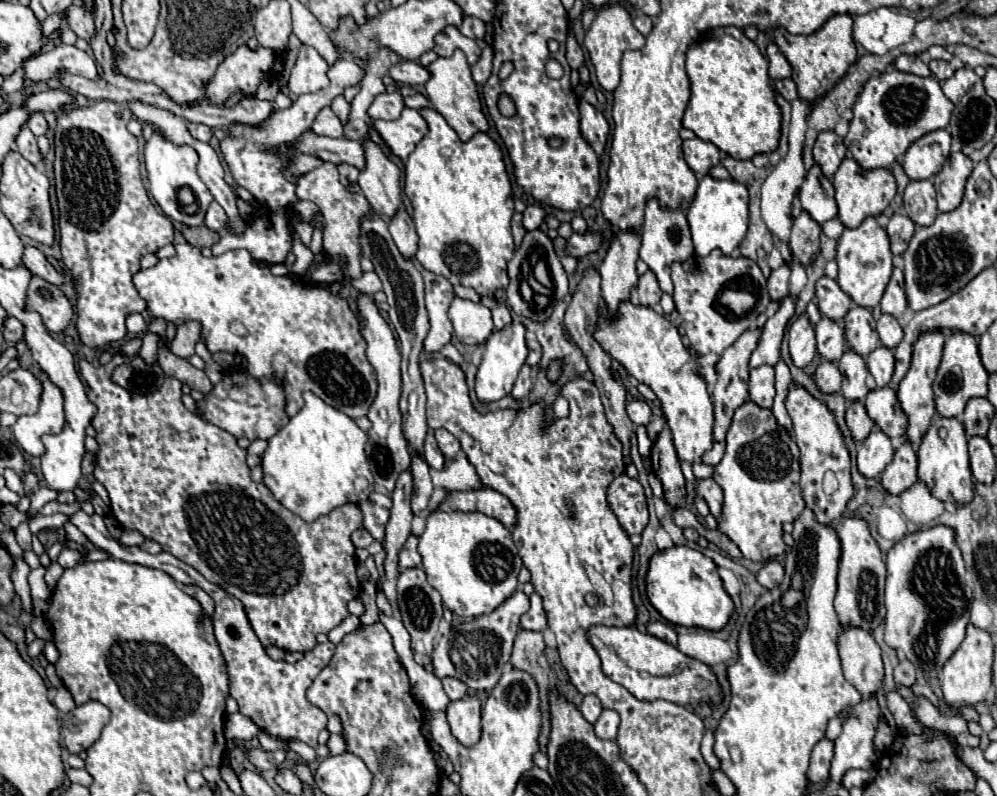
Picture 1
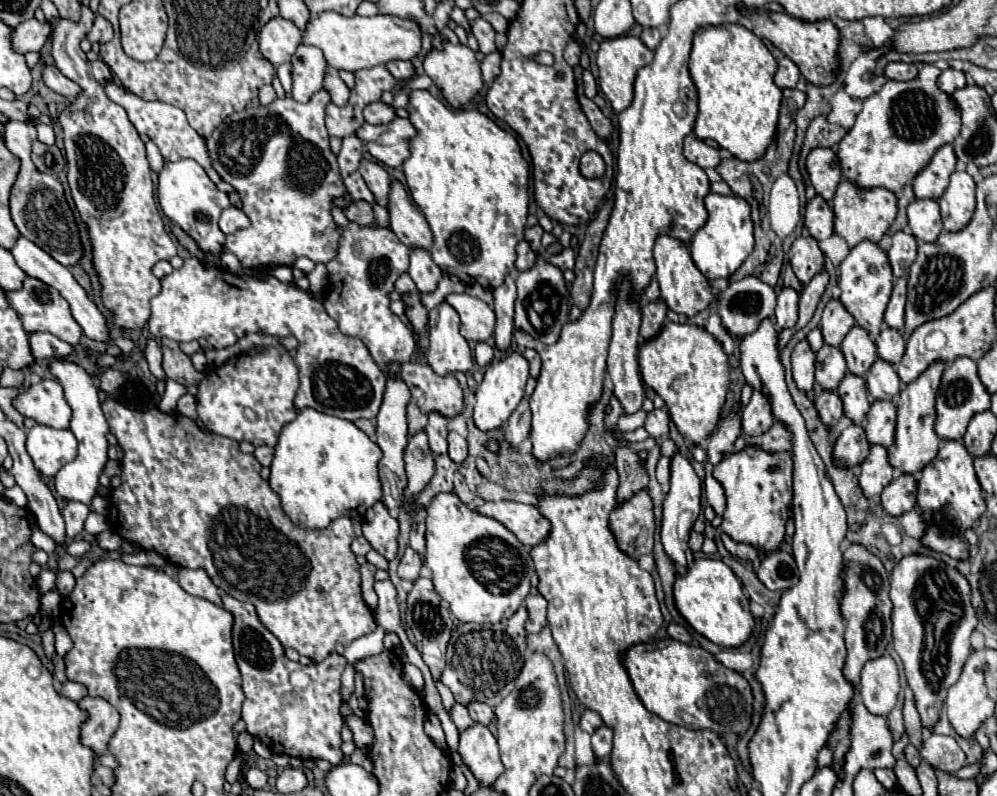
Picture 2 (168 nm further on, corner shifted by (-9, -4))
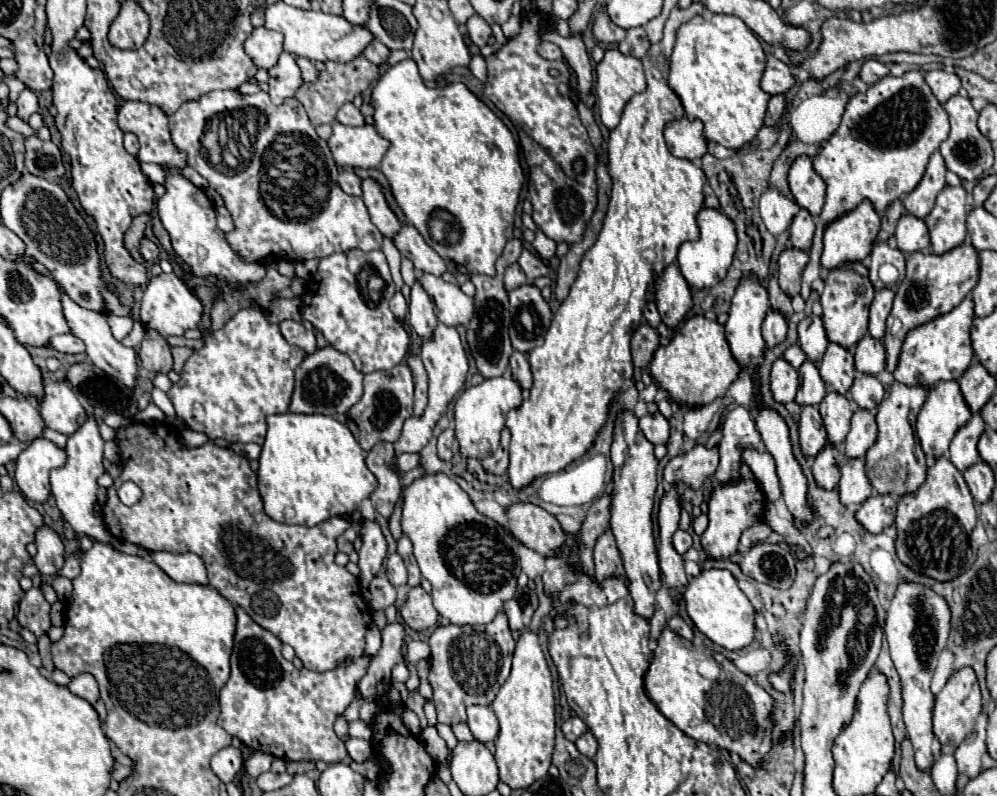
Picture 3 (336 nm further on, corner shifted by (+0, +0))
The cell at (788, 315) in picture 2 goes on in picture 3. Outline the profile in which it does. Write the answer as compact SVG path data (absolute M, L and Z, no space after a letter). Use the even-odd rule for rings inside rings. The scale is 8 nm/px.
M770 309L764 323L762 323L762 335L764 335L766 347L780 345L784 341L784 337L786 337L786 331L788 331L786 319L778 311Z

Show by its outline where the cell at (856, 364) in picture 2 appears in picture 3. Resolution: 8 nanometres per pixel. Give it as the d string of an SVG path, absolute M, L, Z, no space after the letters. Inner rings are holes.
M834 343L828 345L828 351L818 369L820 379L824 381L828 391L836 391L840 395L846 395L850 391L856 373L850 351L844 351L844 347L836 347Z

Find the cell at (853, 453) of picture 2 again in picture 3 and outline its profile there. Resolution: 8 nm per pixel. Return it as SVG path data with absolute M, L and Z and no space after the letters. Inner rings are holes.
M824 447L824 451L816 457L812 465L812 475L820 489L832 491L838 487L838 481L840 481L838 467L842 461L844 461L844 455L834 447Z

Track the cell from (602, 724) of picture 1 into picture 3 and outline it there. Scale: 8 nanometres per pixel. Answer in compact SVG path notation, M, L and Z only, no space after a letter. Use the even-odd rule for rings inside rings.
M586 731L578 741L576 741L576 749L582 753L582 755L586 755L586 757L594 757L594 753L596 753L596 739L594 739L594 735L590 733L590 731Z

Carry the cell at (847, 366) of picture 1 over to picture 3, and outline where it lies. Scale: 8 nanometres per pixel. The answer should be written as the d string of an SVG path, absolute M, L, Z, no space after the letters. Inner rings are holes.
M828 391L818 411L822 415L824 429L828 433L828 445L840 447L840 443L844 441L844 435L848 433L848 423L852 417L848 399L846 397L840 399L840 395L832 395L832 391Z

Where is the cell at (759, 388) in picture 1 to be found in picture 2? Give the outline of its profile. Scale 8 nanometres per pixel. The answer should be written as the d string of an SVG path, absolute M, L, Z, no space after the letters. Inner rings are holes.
M753 391L751 401L745 405L741 423L749 435L763 435L773 425L773 407L769 407L769 399L761 391Z

